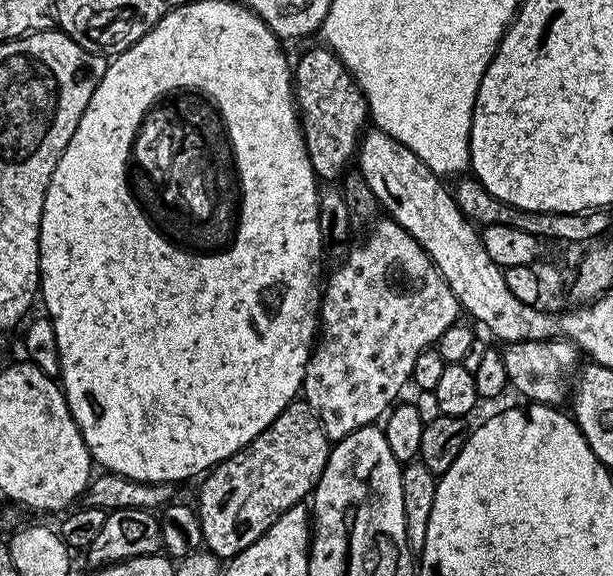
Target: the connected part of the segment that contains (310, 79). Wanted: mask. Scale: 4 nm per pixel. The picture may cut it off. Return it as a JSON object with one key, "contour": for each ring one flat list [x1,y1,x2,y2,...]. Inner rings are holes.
{"contour":[[328,46,313,48,298,58,292,69,293,91,295,103,301,122,301,132,305,136,307,154,311,158,313,173,321,182,337,182,351,168,357,154,357,145,360,144,363,133,366,131,367,121,370,119,369,104,362,94,360,86,348,70,344,62,337,57,333,49]]}

